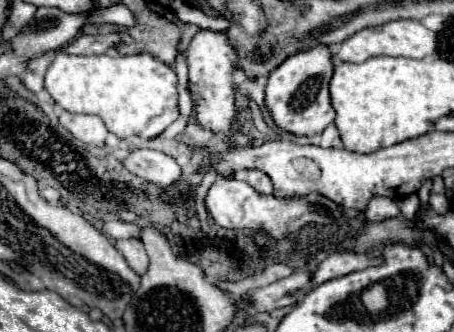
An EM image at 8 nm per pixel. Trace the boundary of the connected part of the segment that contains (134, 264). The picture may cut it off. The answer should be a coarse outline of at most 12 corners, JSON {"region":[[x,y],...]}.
{"region":[[139,238],[117,240],[135,274],[143,276],[149,266],[147,252]]}

